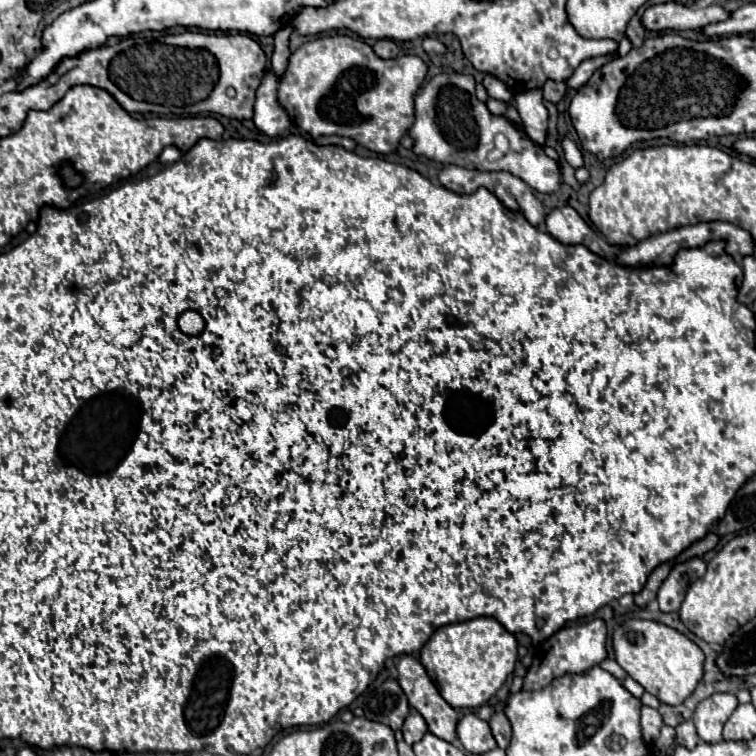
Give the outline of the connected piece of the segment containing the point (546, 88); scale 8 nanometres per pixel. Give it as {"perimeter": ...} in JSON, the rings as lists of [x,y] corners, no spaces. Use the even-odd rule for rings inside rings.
{"perimeter":[[[547,80],[543,84],[543,98],[549,100],[549,102],[559,102],[563,98],[567,90],[567,84],[565,82],[555,82],[555,80]]]}

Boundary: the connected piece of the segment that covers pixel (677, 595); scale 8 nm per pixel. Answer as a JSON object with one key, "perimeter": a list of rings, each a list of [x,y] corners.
{"perimeter":[[[691,558],[683,564],[675,564],[669,578],[659,588],[657,600],[663,612],[677,612],[685,598],[685,592],[693,580],[705,574],[705,562],[701,558]]]}

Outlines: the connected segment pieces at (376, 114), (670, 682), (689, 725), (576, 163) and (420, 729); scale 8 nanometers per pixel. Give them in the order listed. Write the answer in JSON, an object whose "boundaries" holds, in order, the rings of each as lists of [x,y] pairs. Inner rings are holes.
{"boundaries":[[[[347,34],[323,36],[299,46],[279,78],[279,104],[287,110],[291,122],[313,138],[319,136],[347,136],[357,144],[377,152],[389,154],[399,146],[401,136],[413,124],[413,96],[427,76],[427,64],[419,56],[397,56],[393,60],[379,58],[373,48],[359,38]]],[[[631,618],[613,632],[613,650],[617,664],[639,682],[649,694],[659,698],[659,702],[677,706],[681,704],[697,686],[703,676],[703,652],[685,634],[653,620]]],[[[691,720],[681,722],[675,730],[677,730],[677,744],[681,744],[681,746],[685,746],[685,748],[689,748],[689,750],[697,746],[699,736],[697,736],[697,732],[695,732],[695,724],[693,724]]],[[[565,136],[563,138],[563,152],[565,152],[565,160],[573,166],[573,168],[579,168],[579,166],[583,166],[583,158],[581,158],[581,150],[577,148],[577,144],[569,138],[569,136]]],[[[411,712],[407,718],[405,718],[405,724],[401,728],[403,736],[405,736],[405,742],[411,746],[415,742],[419,742],[423,738],[423,734],[427,732],[427,724],[423,720],[423,716],[419,712]]]]}

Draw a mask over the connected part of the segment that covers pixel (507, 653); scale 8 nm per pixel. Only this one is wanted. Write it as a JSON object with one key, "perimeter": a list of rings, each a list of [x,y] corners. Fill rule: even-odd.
{"perimeter":[[[473,618],[433,632],[419,656],[439,694],[453,708],[479,708],[505,684],[517,664],[517,640],[495,618]]]}

